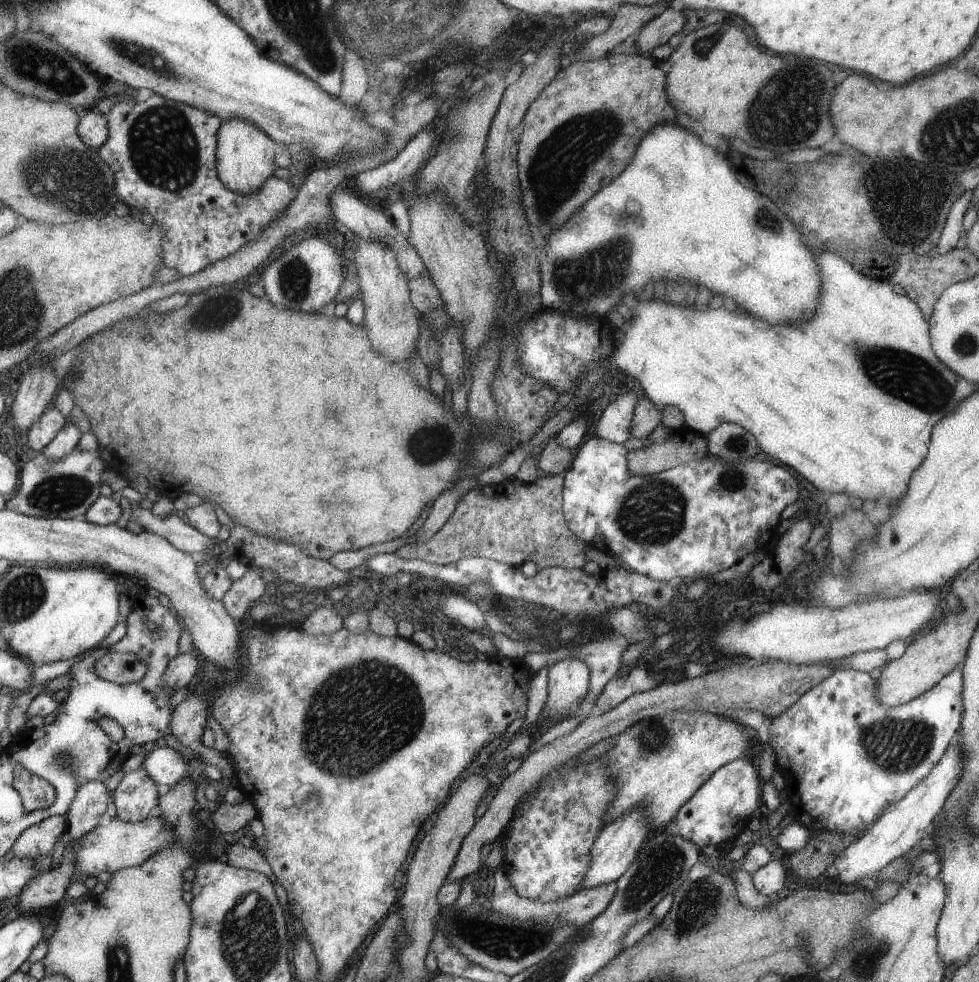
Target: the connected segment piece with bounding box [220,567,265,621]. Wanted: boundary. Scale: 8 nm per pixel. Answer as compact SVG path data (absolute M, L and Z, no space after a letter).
M246 567L240 579L235 581L220 598L224 611L235 621L239 620L250 604L265 592L265 584L261 579L261 569Z

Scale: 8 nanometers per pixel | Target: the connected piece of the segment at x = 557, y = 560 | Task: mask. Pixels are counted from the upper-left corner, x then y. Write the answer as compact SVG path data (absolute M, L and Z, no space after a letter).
M539 474L529 484L520 483L515 478L507 478L503 484L477 485L461 497L454 511L431 538L425 542L403 545L394 550L393 554L402 561L415 559L439 566L457 562L465 557L481 557L512 567L519 567L526 560L531 560L537 569L556 566L581 569L587 562L584 553L587 546L586 542L567 526L562 510L563 484L563 475Z

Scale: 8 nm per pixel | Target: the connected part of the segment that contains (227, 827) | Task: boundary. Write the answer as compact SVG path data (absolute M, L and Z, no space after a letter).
M245 799L234 805L223 803L217 810L210 812L209 817L215 830L230 835L256 817L256 812L253 804Z

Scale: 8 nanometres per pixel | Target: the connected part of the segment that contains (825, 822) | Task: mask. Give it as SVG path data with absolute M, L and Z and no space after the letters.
M962 664L947 673L937 685L897 706L890 707L880 701L877 680L867 673L841 669L802 694L773 721L768 721L757 711L743 712L742 722L755 730L753 734L759 750L767 744L773 746L774 768L785 779L790 816L809 831L860 836L880 813L905 797L939 762L950 746L953 734L960 728Z

